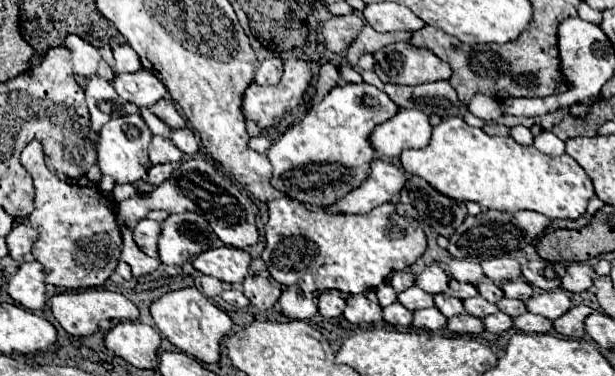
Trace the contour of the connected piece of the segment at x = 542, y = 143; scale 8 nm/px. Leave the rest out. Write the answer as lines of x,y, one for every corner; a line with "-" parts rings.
543,130
539,136
535,136
535,148
549,156
561,156
565,152
565,144
549,130

